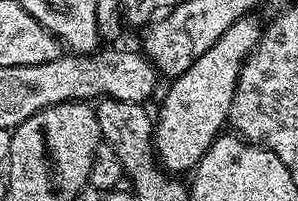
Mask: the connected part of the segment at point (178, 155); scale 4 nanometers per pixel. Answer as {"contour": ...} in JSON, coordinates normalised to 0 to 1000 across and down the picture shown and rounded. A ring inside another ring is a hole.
{"contour":[[[856,80],[795,100],[768,139],[768,159],[755,159],[755,179],[742,179],[742,199],[728,199],[728,219],[715,219],[715,239],[701,239],[701,259],[688,259],[688,279],[658,289],[648,318],[634,318],[634,338],[621,338],[621,358],[594,373],[564,423],[574,433],[564,438],[560,473],[550,478],[547,512],[534,527],[534,567],[527,547],[527,582],[513,607],[520,632],[520,756],[550,846],[564,856],[601,856],[587,846],[651,851],[688,776],[688,756],[735,682],[752,632],[765,622],[782,478],[802,413],[802,363],[829,284],[869,224],[872,184],[876,109],[869,129]]]}

